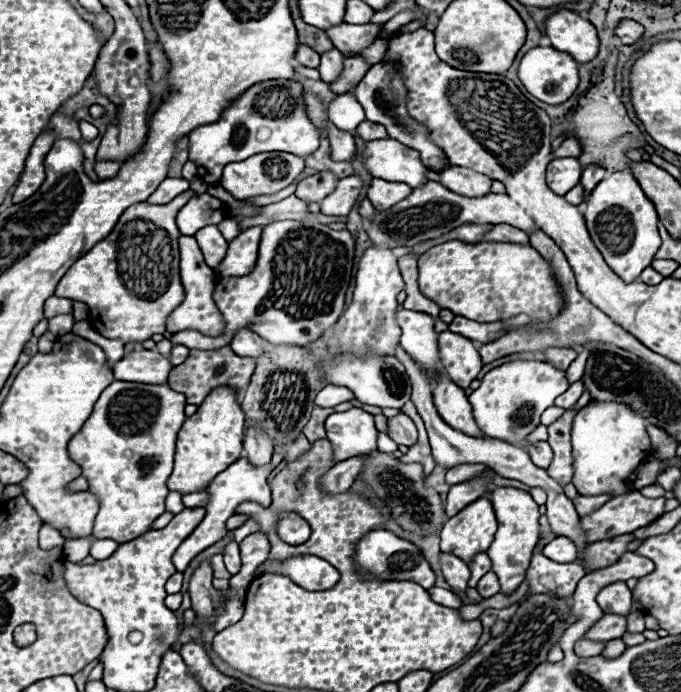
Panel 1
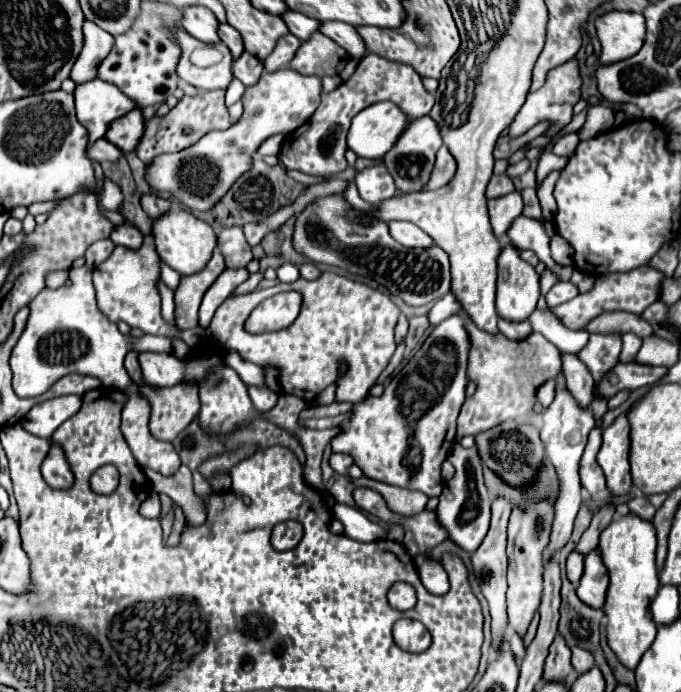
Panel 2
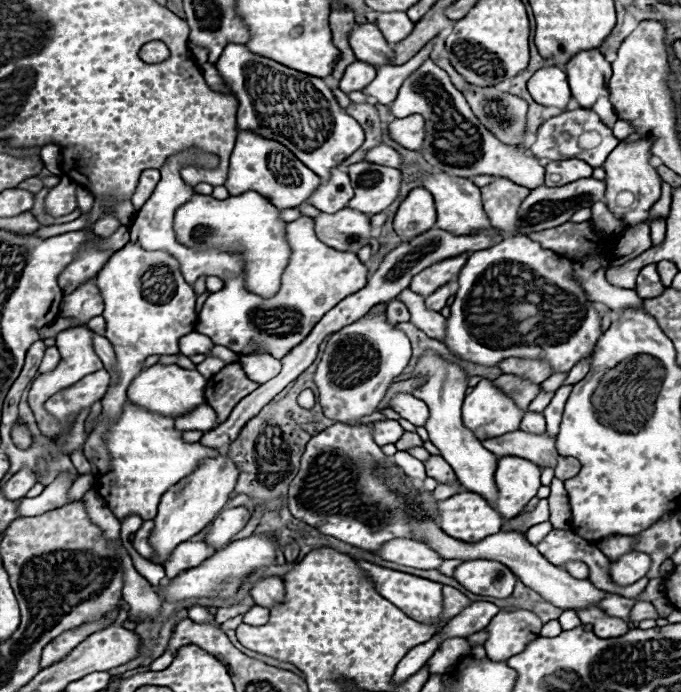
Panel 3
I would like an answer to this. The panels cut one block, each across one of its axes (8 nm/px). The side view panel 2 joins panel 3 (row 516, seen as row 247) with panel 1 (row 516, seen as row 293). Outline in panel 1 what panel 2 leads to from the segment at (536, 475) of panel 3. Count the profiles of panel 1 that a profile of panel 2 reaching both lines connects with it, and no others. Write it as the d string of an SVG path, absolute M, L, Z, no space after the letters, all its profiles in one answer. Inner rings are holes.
M498 486L492 494L490 500L495 511L498 528L496 536L488 548L488 556L492 560L492 570L496 572L500 580L500 592L512 594L524 580L526 568L530 564L530 556L534 546L538 544L540 538L540 526L538 526L538 504L532 500L532 496L526 490L518 490L512 486Z

